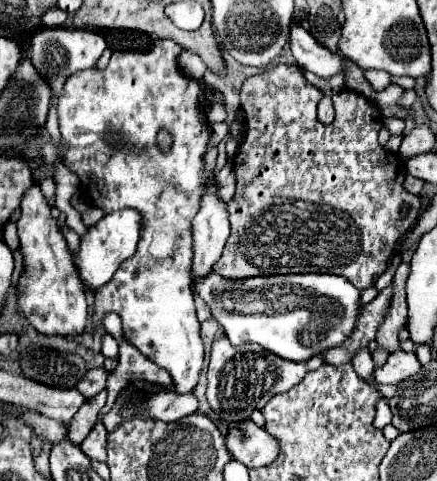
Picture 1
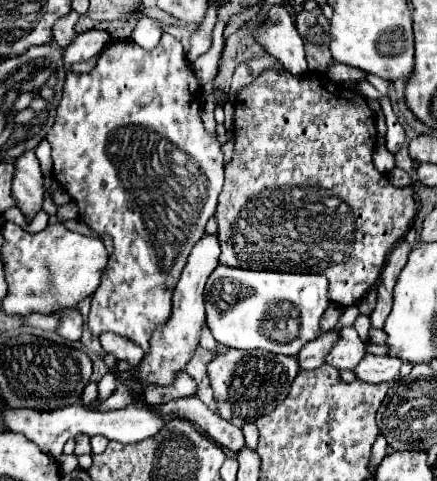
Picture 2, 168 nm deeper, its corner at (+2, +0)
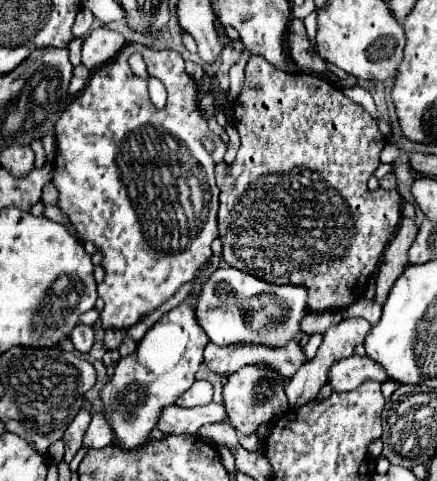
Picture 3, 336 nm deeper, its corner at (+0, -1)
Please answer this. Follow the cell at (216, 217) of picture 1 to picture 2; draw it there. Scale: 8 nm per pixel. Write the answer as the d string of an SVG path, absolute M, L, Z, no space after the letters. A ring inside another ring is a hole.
M203 234L203 238L193 246L187 264L183 268L181 280L173 292L173 314L165 326L157 328L151 338L151 348L143 356L141 364L137 366L137 378L149 384L171 384L175 374L185 368L191 360L195 346L199 344L199 330L205 320L205 304L203 304L203 290L209 274L219 264L219 240L215 234Z

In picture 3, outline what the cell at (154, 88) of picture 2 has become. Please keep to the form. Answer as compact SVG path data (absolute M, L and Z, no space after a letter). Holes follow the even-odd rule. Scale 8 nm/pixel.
M129 43L125 49L121 49L121 53L117 55L115 61L95 69L91 73L91 79L87 83L87 87L73 99L73 103L69 105L69 109L61 115L61 119L55 125L55 135L57 135L57 153L55 153L55 171L53 171L53 185L59 193L57 197L57 207L67 215L69 223L75 227L75 237L79 239L79 243L91 241L97 251L103 253L101 265L105 271L105 279L103 283L97 287L99 297L105 301L105 309L101 311L101 321L103 321L103 329L129 329L133 327L137 321L141 321L141 317L153 313L161 303L165 303L169 297L173 297L177 293L177 289L191 281L195 271L211 257L211 243L213 239L219 237L217 231L217 207L219 207L219 189L215 185L215 163L223 161L225 155L225 143L221 141L221 137L217 137L215 133L209 131L207 121L197 105L197 85L195 81L185 73L185 61L177 51L157 51L139 43ZM131 53L141 53L143 61L147 65L147 73L149 77L159 79L165 89L167 89L167 105L163 109L155 109L155 105L149 99L147 93L147 79L139 79L133 75L127 59ZM201 137L209 137L215 143L215 151L207 153L205 147L201 145Z

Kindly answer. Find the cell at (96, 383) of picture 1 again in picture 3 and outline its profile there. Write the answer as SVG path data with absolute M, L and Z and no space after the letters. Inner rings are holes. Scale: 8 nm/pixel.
M79 411L77 417L73 419L73 423L67 427L67 431L63 435L63 441L65 441L65 457L63 457L63 461L65 463L71 463L71 459L79 451L81 441L83 441L83 433L85 433L89 421L91 421L91 415L87 411Z

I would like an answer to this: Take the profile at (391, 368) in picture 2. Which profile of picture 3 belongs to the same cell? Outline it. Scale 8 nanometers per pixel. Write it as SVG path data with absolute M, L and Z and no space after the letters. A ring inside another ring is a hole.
M351 355L351 357L345 357L329 367L327 383L331 385L331 389L335 393L341 393L341 391L357 389L367 379L383 383L385 381L383 367L375 365L369 357Z

